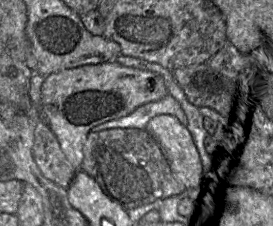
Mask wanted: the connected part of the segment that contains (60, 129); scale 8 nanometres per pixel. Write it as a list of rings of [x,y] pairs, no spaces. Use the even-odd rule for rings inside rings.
[[[110,61],[64,69],[45,76],[40,112],[67,160],[78,171],[86,137],[94,126],[127,116],[137,107],[166,95],[168,90],[162,75]]]

